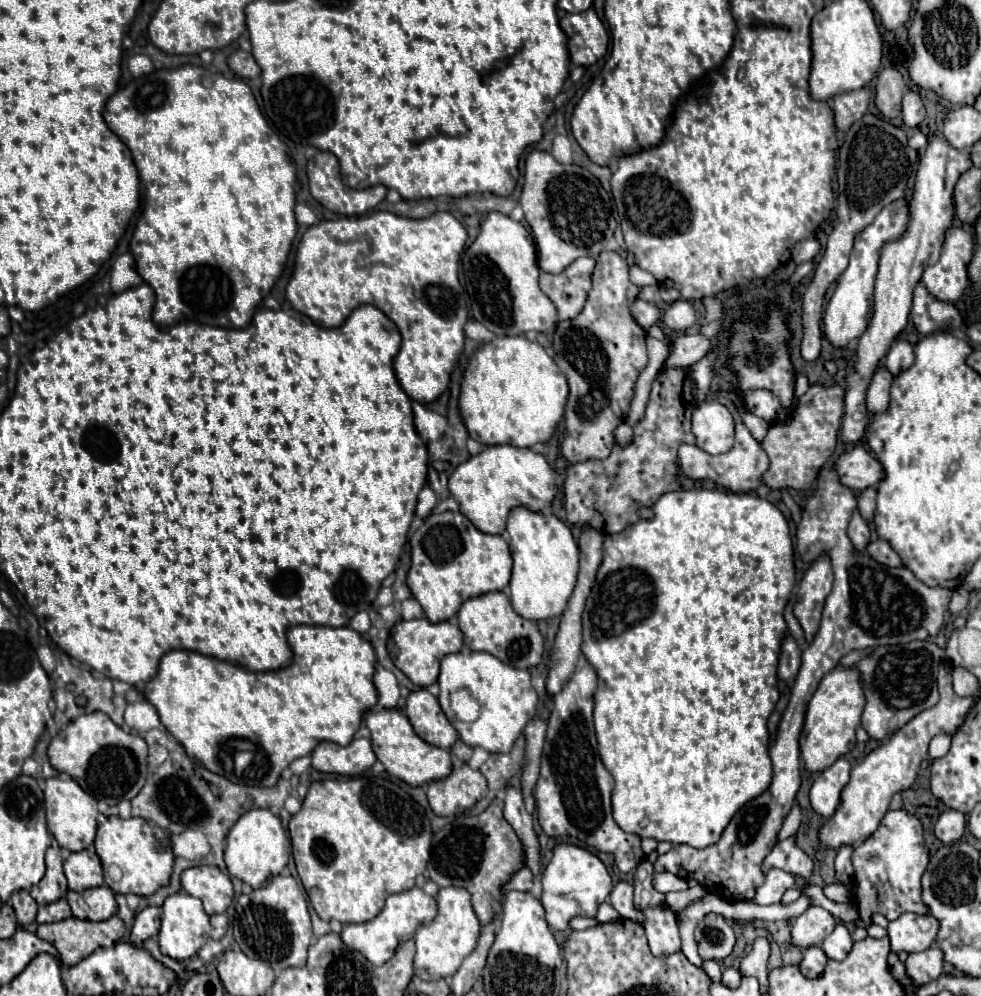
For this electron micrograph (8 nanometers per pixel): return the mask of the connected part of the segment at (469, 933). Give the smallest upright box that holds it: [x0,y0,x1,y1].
[414,888,480,980]

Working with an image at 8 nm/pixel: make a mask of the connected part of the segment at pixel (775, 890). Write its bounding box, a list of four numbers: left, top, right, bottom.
[756,868,796,904]

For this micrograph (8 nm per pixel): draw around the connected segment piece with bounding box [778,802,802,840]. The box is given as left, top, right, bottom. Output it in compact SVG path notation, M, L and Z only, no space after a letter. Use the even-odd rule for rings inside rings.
M796 802L796 804L792 806L790 814L788 814L786 820L784 820L784 826L782 826L780 834L778 834L778 840L786 840L786 838L790 838L792 834L796 834L796 830L800 828L800 822L802 822L802 812L800 812L800 806L798 806L798 802Z

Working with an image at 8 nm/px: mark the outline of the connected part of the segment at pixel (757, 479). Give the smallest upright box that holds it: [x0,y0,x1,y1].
[678,420,768,492]

